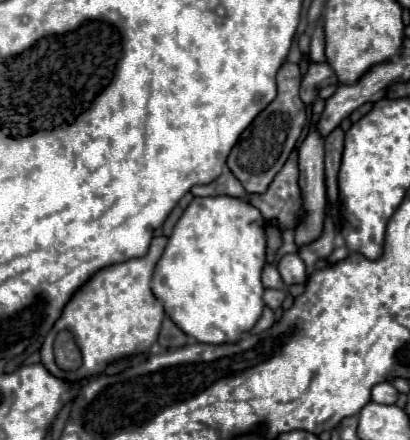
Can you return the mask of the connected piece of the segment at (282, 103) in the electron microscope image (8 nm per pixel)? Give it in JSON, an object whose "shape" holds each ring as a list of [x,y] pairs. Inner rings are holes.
{"shape":[[[284,63],[278,71],[278,97],[250,123],[250,127],[240,135],[238,143],[228,155],[228,167],[238,177],[246,193],[264,193],[274,179],[274,175],[282,169],[288,155],[296,147],[296,141],[302,135],[302,129],[308,123],[306,105],[298,95],[300,89],[300,67],[292,63]]]}

